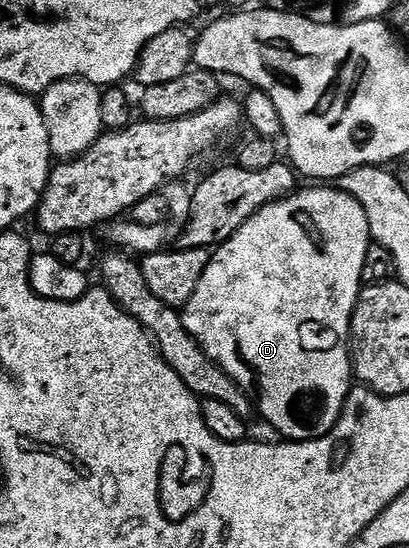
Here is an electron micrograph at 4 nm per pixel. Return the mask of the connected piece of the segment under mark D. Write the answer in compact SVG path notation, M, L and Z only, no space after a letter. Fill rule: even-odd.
M314 187L318 189L302 189L282 197L271 205L265 205L252 219L245 221L227 241L221 242L213 250L208 267L204 275L200 275L200 283L196 291L192 291L192 299L181 310L182 325L198 342L203 353L222 369L234 381L243 394L251 393L258 400L258 413L277 429L279 438L286 441L315 441L317 437L328 435L338 424L342 415L342 407L346 403L352 388L352 366L350 364L350 350L348 348L348 334L350 331L350 319L354 314L354 304L358 301L358 294L364 288L362 272L366 269L366 256L370 253L372 238L368 221L364 215L364 209L360 207L354 197L343 193L337 187ZM305 397L315 397L314 406L302 413L300 423L292 419L292 405L296 401L302 401Z

